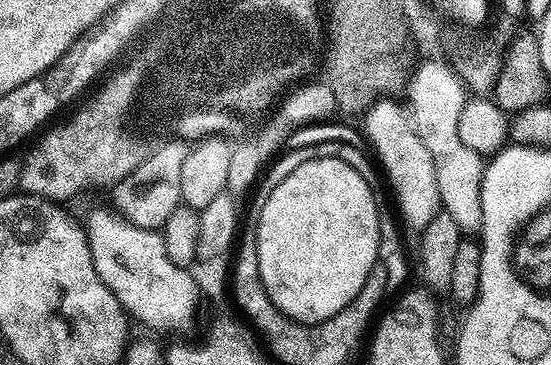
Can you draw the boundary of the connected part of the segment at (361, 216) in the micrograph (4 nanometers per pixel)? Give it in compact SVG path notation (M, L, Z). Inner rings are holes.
M322 157L321 159L312 159L310 163L301 163L301 167L297 167L297 171L292 171L289 174L289 179L284 179L273 190L273 195L269 195L269 199L261 202L258 210L259 222L256 227L256 247L260 278L263 280L263 287L269 295L269 299L286 316L291 317L294 321L315 325L319 321L337 315L337 311L345 308L355 298L357 291L361 291L361 287L365 287L365 279L369 279L369 271L379 260L377 203L373 199L373 189L369 187L369 183L365 183L365 179L361 179L361 175L357 175L357 171L353 171L353 167L349 167L349 163L341 163L341 159L336 157Z

